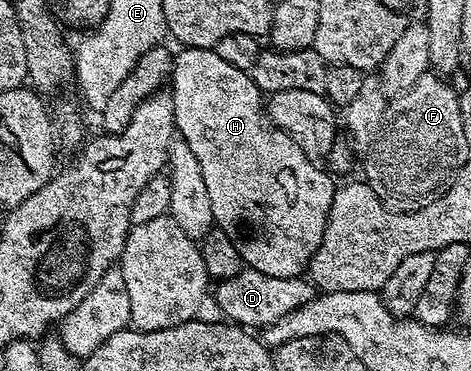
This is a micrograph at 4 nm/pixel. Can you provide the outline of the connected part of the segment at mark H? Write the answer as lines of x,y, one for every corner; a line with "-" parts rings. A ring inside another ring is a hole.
181,47
178,52
178,55
174,54
172,56
171,94
173,96
173,122
179,132
180,142
186,143
191,149
191,153
195,153
195,158
198,159
199,165
203,169
203,181
207,184
207,194
211,201
214,224
221,227
223,233
227,233
227,237
231,237
231,241
235,241
235,249
239,249
242,264
246,268
259,273
267,273
267,277
304,276
310,261
313,260
313,255
323,241
323,233
327,225
327,217
329,216
335,190
334,176
324,166
318,165
314,160
309,159
307,153
303,153
303,149
299,149
299,145
291,136
285,131
280,131
269,120
266,100
263,98
262,91
255,85
255,81
251,81
249,72
235,69
235,65
227,65
227,61
223,61
223,57
219,57
219,53
215,49

